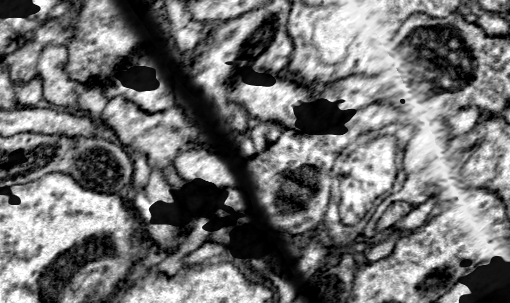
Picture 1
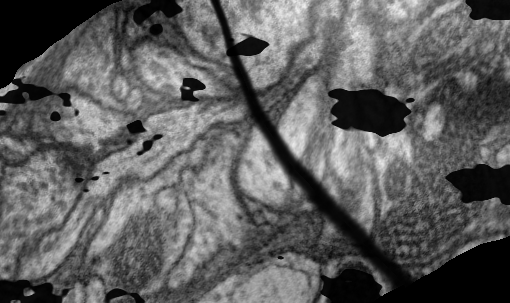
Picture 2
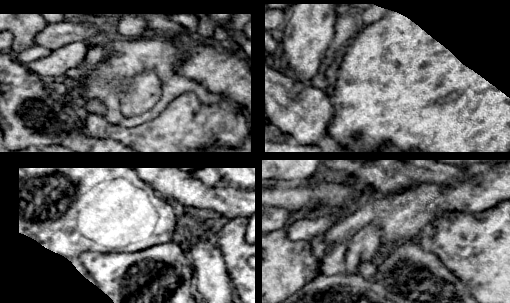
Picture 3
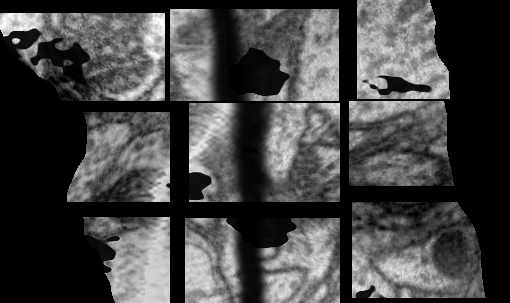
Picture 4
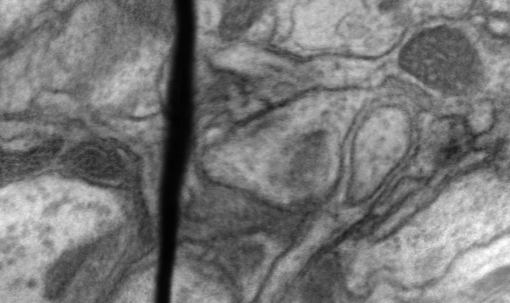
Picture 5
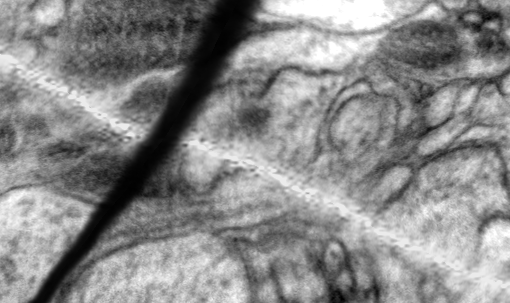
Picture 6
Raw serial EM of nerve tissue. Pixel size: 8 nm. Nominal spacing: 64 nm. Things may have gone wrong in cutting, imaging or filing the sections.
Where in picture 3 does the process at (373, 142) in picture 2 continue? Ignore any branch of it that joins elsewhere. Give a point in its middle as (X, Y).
(331, 262)

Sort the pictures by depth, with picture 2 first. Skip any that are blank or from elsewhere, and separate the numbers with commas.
2, 3, 6, 4, 5, 1

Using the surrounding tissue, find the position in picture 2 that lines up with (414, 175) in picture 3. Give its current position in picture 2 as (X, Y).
(310, 34)

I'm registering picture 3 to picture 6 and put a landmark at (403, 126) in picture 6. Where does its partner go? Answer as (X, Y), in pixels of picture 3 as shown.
(105, 64)

